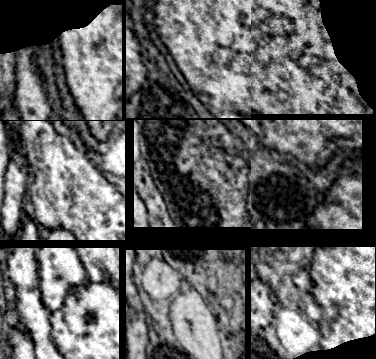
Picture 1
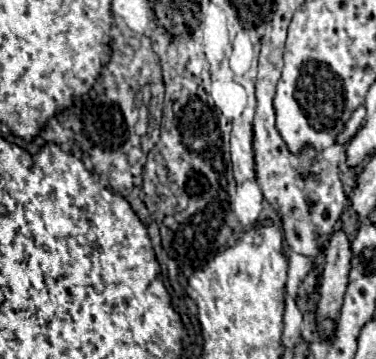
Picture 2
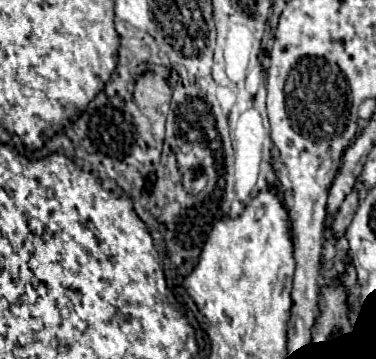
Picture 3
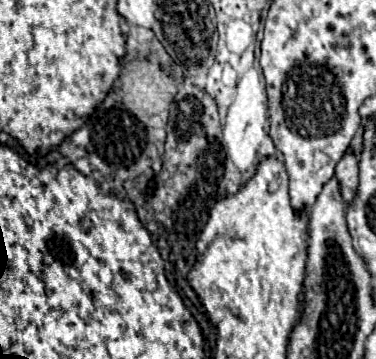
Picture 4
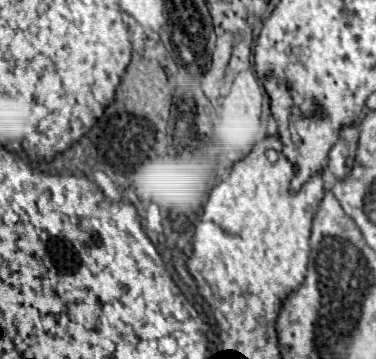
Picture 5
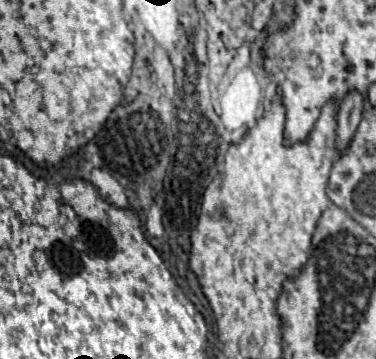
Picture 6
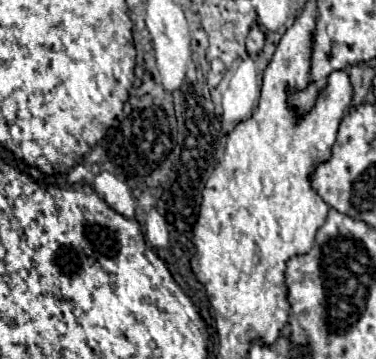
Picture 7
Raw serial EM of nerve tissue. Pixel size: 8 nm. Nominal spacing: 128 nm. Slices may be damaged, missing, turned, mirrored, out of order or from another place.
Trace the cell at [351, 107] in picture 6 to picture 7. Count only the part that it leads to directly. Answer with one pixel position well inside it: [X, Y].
[361, 76]

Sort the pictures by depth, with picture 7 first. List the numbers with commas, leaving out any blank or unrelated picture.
7, 6, 5, 4, 3, 2, 1

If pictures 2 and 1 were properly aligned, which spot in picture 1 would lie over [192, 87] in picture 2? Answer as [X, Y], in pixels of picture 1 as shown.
[207, 279]

